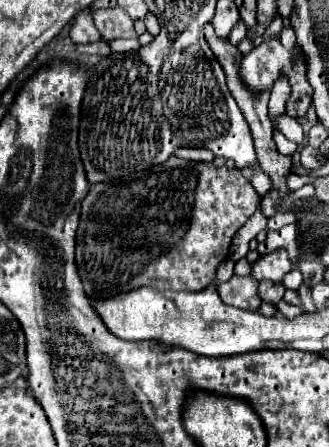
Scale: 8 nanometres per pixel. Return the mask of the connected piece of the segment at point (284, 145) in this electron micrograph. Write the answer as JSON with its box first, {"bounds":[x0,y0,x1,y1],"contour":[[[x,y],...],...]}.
{"bounds":[274,132,296,156],"contour":[[[280,132],[274,136],[274,140],[276,140],[278,152],[280,152],[282,156],[292,156],[292,154],[296,152],[296,144],[294,144],[294,142],[290,142],[290,140],[286,140]]]}

